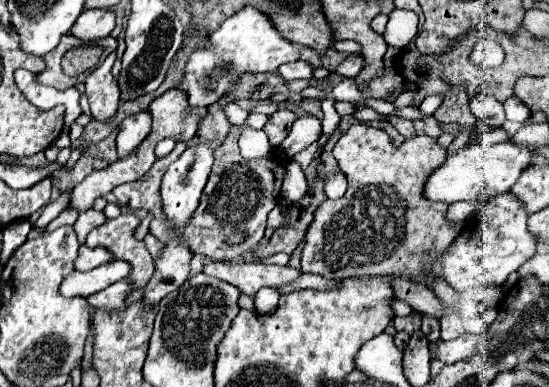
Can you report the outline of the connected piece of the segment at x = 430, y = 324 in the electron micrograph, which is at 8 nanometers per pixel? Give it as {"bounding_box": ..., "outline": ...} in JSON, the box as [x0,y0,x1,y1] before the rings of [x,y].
{"bounding_box":[422,316,440,340],"outline":[[[424,316],[424,322],[422,322],[422,332],[426,334],[428,340],[438,340],[440,338],[440,326],[438,326],[438,320],[436,318],[430,318],[430,316]]]}

